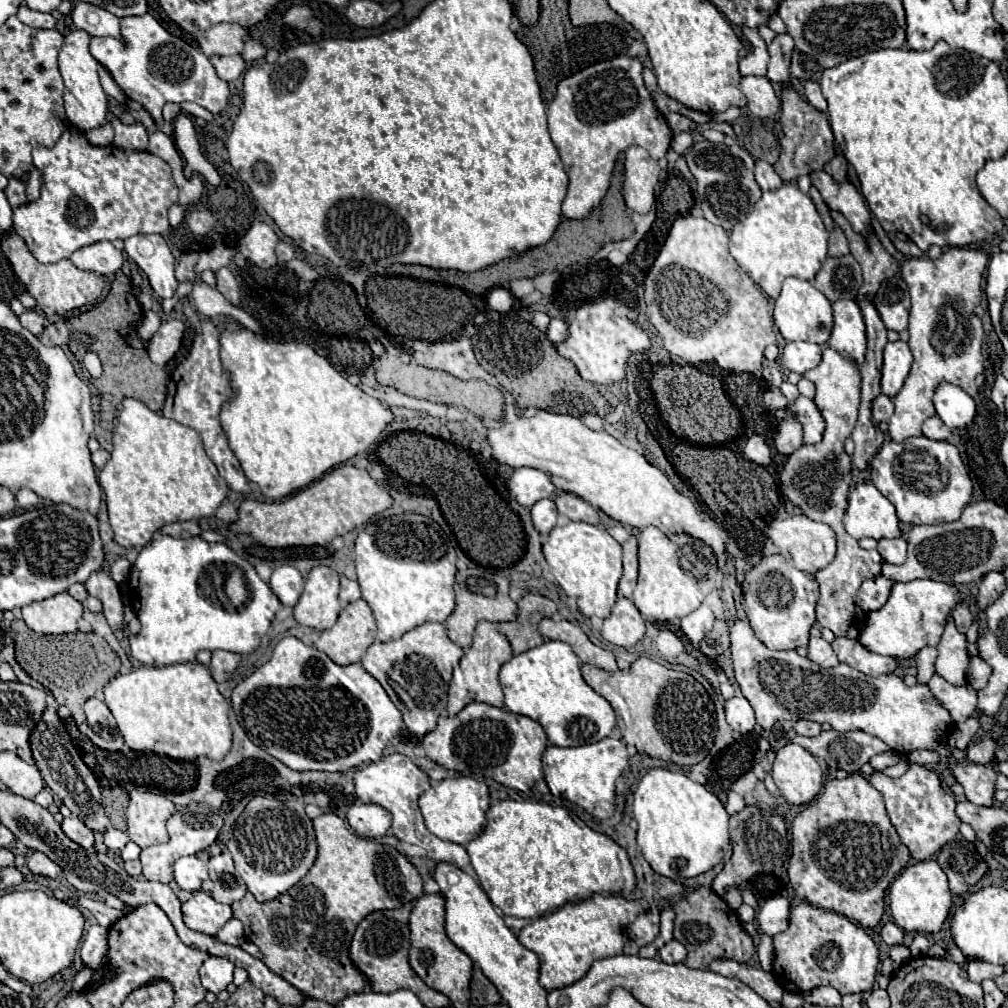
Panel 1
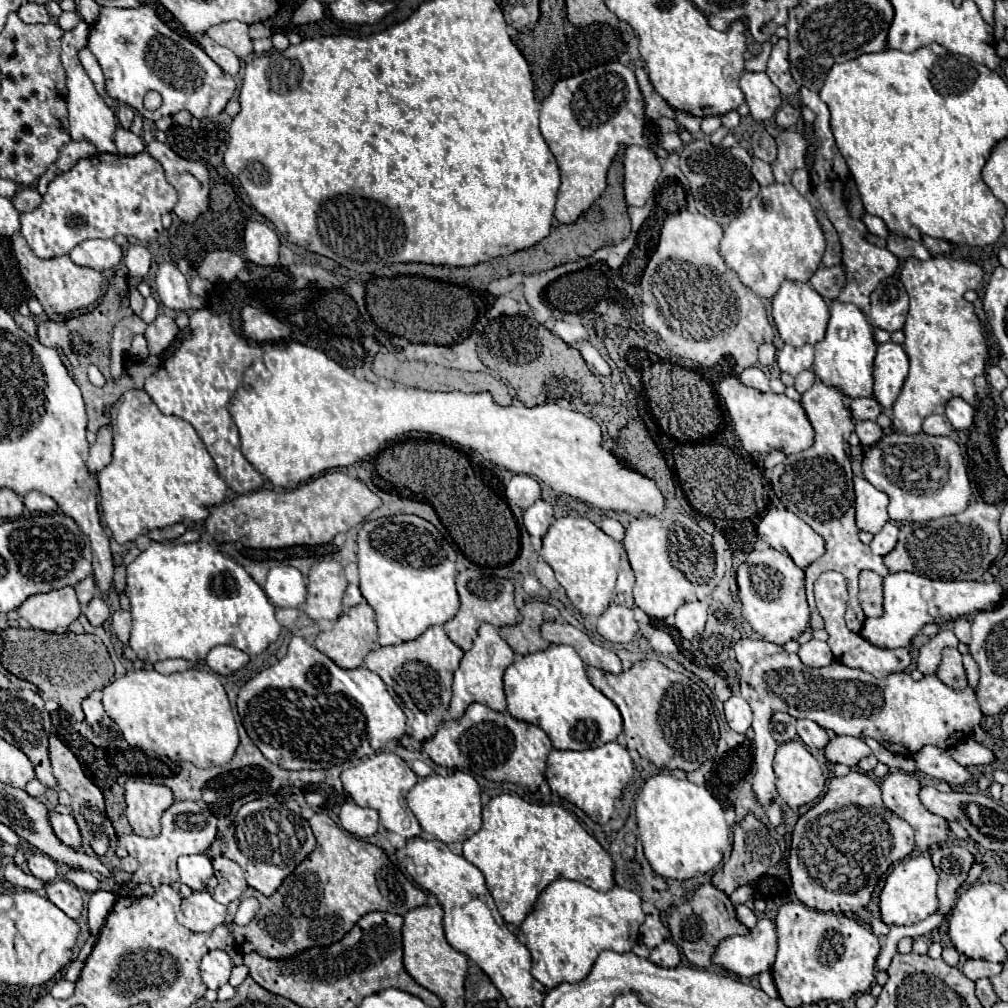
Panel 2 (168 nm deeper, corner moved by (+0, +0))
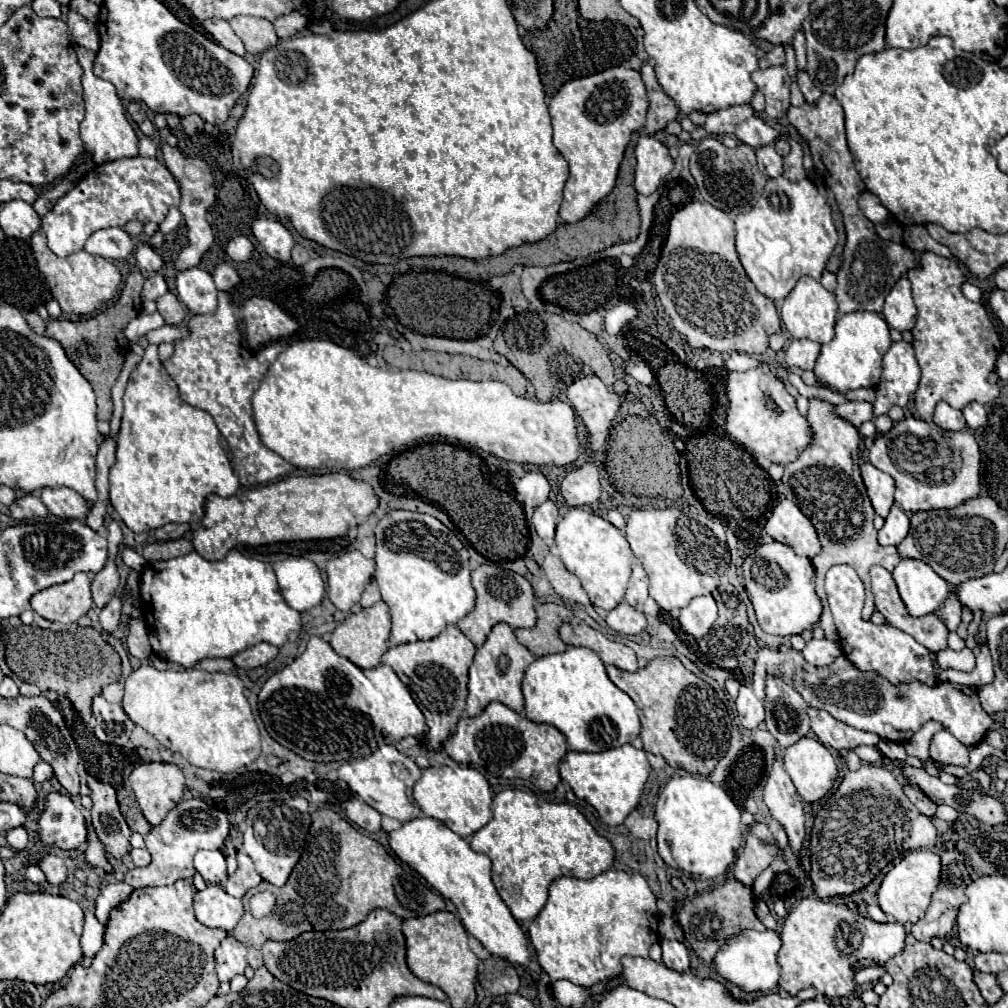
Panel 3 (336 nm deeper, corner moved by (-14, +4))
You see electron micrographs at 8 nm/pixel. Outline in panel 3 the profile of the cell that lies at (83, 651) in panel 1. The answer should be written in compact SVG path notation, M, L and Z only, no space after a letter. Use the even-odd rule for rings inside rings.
M20 625L18 629L10 631L8 637L10 639L8 639L8 645L6 645L6 665L14 671L14 675L20 677L26 683L36 683L42 691L48 689L48 691L56 691L58 695L68 697L70 703L74 705L74 709L84 719L84 723L88 723L90 717L92 717L94 695L98 695L106 685L116 683L120 679L122 667L120 667L118 653L92 627L78 627L76 633L64 635L60 631L46 631L46 629L40 629L36 625Z

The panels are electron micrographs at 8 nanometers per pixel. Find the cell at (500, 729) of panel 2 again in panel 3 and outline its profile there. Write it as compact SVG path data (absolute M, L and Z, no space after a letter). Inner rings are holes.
M494 701L478 717L462 717L456 733L444 743L444 749L458 763L472 765L496 777L540 781L540 787L550 791L558 785L558 763L566 755L568 745L556 727L534 723Z

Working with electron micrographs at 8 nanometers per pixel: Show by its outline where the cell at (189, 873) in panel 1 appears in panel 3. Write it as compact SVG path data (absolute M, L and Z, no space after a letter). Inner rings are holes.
M198 851L194 855L196 871L208 881L222 885L226 877L226 859L220 851Z

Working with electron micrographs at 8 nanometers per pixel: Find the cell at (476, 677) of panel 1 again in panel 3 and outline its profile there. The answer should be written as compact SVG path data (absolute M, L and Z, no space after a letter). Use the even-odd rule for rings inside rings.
M506 623L494 625L486 643L482 647L478 647L474 661L470 665L470 683L468 683L470 693L468 693L468 701L466 701L466 713L470 717L480 715L486 709L486 705L492 701L500 701L500 703L508 705L512 711L522 713L524 711L524 697L520 691L520 683L522 683L526 667L532 661L534 661L534 655L522 643L518 643L514 631ZM502 655L504 655L504 663L506 663L504 671L498 665Z

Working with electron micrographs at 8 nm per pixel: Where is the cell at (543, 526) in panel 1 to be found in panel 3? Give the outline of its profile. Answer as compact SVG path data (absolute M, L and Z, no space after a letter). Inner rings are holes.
M546 501L542 503L540 507L536 507L534 511L534 517L532 517L532 523L536 527L536 533L544 539L544 541L552 541L554 539L554 527L556 527L556 521L558 521L558 507L552 503L552 501Z

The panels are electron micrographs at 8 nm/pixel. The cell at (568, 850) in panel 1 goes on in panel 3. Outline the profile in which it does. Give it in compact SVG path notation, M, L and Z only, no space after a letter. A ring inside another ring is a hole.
M520 789L500 791L492 799L492 819L472 835L470 847L490 857L494 887L502 901L510 907L516 921L532 921L542 911L548 899L548 887L554 879L564 875L592 879L610 869L614 861L614 849L608 839L600 837L576 807L566 803L548 803L538 799L534 793Z

